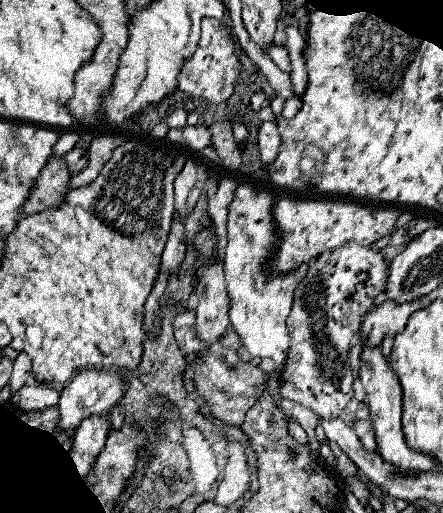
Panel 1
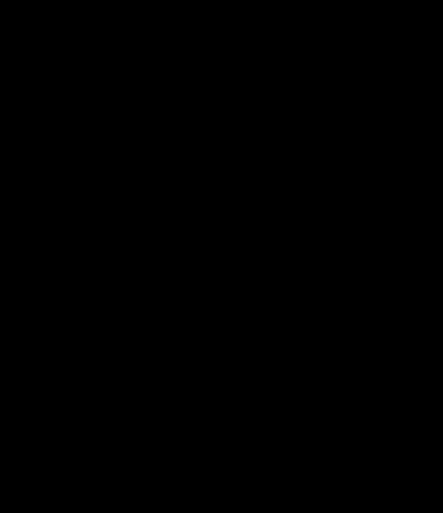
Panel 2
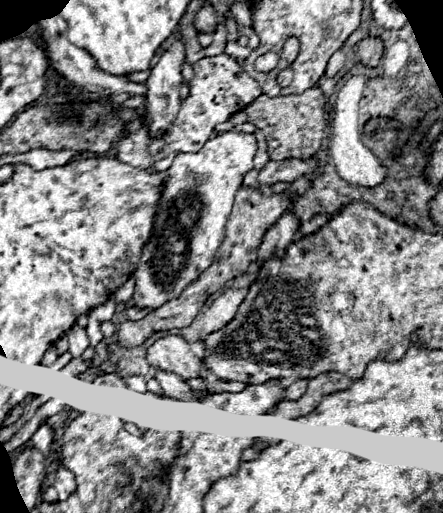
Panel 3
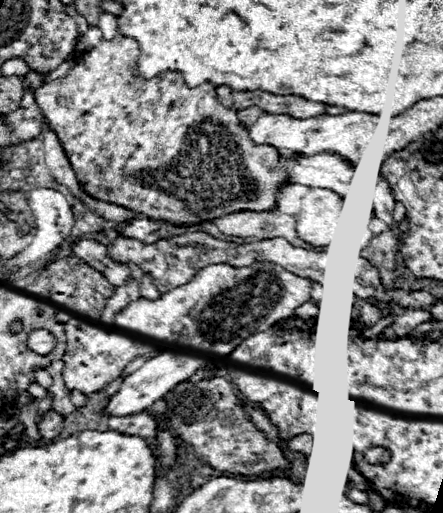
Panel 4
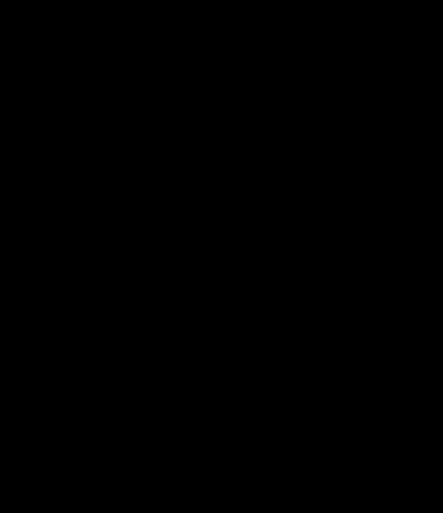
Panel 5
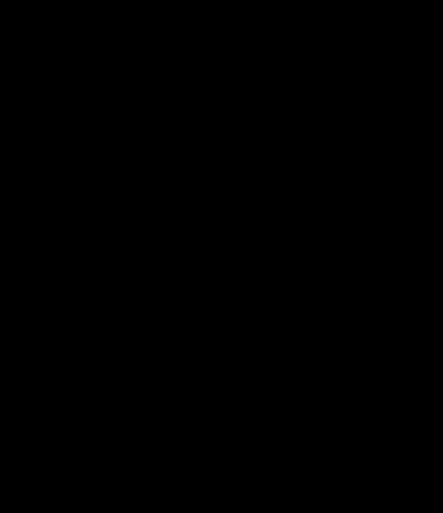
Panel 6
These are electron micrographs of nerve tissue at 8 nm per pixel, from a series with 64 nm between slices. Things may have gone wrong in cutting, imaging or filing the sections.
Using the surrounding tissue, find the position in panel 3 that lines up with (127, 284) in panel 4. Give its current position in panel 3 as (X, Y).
(265, 167)

